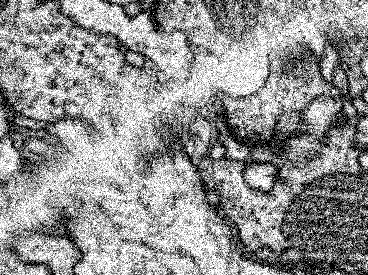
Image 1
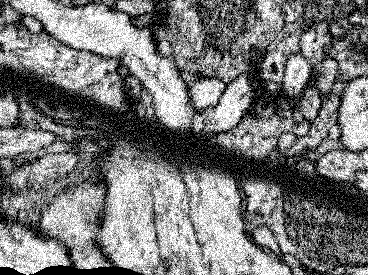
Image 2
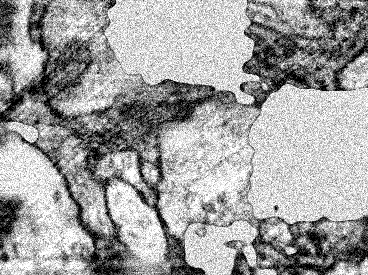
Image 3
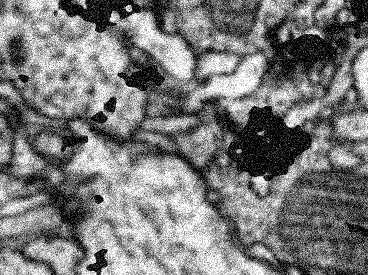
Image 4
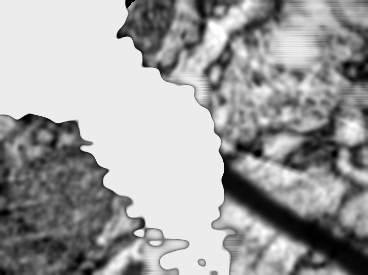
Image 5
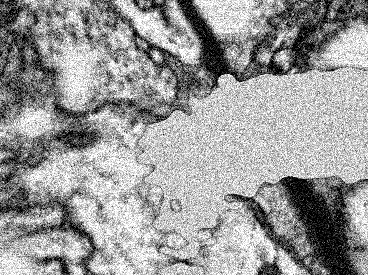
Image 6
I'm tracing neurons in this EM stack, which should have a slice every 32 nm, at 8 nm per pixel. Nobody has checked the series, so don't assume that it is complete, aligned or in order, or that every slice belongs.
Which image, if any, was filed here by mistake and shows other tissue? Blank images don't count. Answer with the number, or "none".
3

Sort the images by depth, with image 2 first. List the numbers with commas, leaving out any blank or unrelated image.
2, 4, 1, 5, 6

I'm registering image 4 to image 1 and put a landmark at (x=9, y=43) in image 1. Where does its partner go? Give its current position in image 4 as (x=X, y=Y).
(x=19, y=32)

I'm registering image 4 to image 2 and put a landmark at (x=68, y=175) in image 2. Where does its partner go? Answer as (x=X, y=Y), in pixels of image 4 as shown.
(x=53, y=229)

